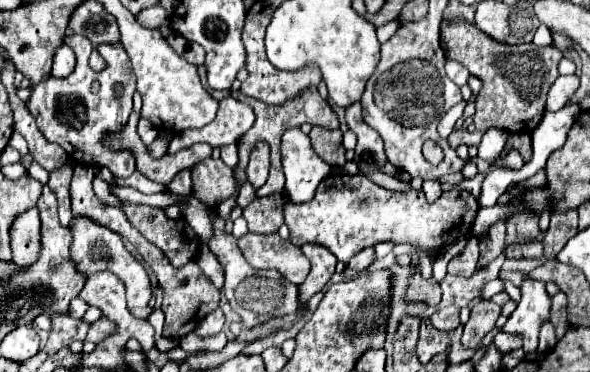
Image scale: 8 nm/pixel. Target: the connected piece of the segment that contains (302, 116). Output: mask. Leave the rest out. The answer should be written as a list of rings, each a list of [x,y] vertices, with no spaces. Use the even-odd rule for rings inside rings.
[[[307,87],[303,89],[297,97],[281,103],[281,105],[265,105],[257,99],[251,99],[251,97],[245,97],[243,93],[231,93],[235,99],[247,103],[253,111],[255,111],[255,125],[237,141],[237,153],[239,153],[239,163],[237,167],[233,169],[233,175],[235,175],[235,181],[237,181],[237,187],[241,187],[241,175],[245,175],[245,165],[247,165],[247,159],[249,159],[249,153],[251,149],[255,147],[255,143],[259,139],[267,141],[271,145],[271,167],[269,170],[269,179],[267,183],[257,191],[257,197],[267,197],[267,195],[273,195],[273,193],[279,193],[283,191],[283,185],[285,185],[285,179],[283,179],[283,171],[279,167],[279,143],[281,143],[281,135],[291,129],[291,127],[299,127],[303,123],[311,123],[311,125],[319,125],[323,129],[339,129],[339,121],[337,121],[337,115],[333,113],[333,109],[319,97],[317,89],[315,87]]]

